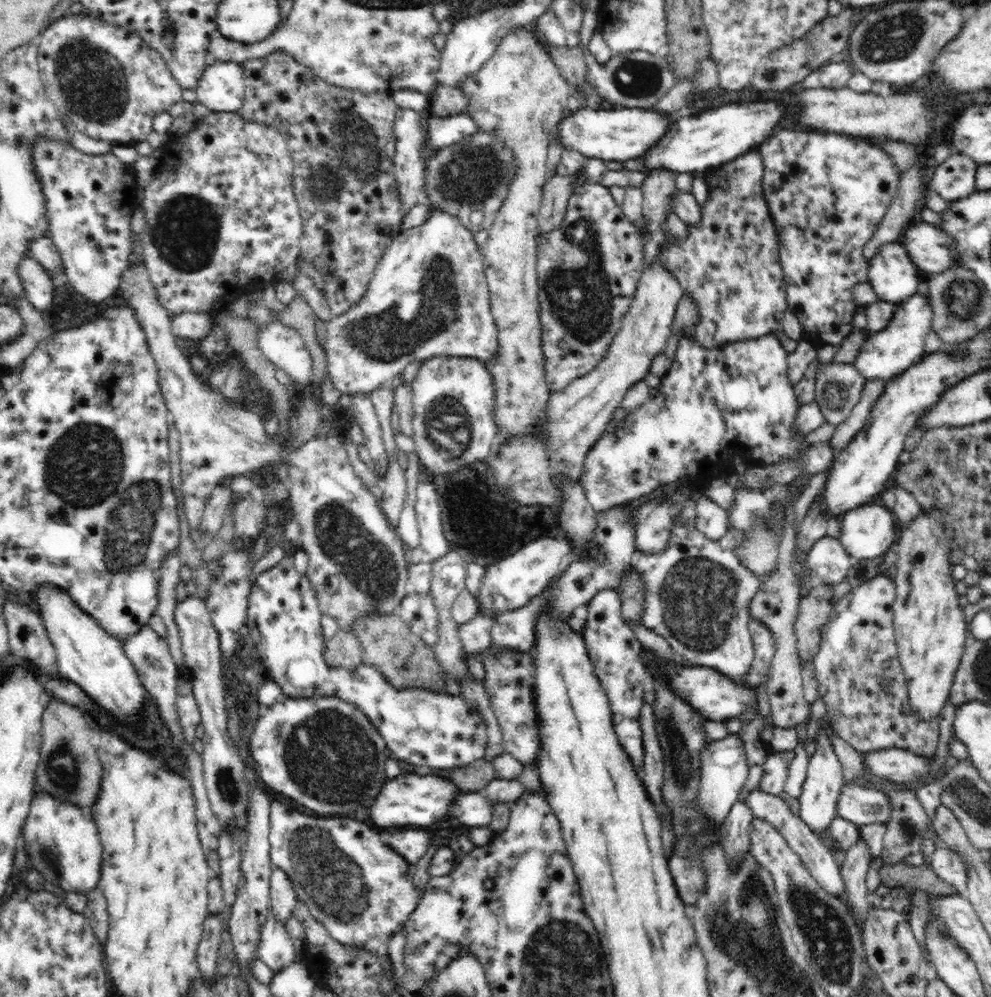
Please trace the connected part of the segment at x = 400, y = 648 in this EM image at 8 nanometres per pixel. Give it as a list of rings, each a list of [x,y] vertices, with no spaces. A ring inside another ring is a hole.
[[[366,614],[358,618],[352,626],[362,647],[361,664],[375,666],[392,686],[398,690],[404,688],[425,688],[436,692],[449,692],[446,686],[446,675],[435,654],[398,614]]]

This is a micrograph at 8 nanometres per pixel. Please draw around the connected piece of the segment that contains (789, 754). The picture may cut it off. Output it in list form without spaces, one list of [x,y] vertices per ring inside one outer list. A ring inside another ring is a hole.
[[[771,751],[763,764],[763,775],[759,788],[768,794],[778,796],[784,790],[784,784],[788,776],[788,766],[794,758],[794,751]]]

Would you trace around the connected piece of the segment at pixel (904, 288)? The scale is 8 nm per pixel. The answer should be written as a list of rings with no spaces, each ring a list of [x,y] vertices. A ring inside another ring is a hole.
[[[901,241],[882,244],[869,260],[867,280],[871,284],[872,290],[882,300],[899,304],[910,298],[912,294],[916,294],[920,278],[924,278],[924,274],[911,261],[908,251]]]

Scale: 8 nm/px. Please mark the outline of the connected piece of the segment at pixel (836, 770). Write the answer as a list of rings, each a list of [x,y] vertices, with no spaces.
[[[827,715],[822,718],[822,722],[818,724],[818,732],[816,738],[816,752],[809,758],[807,767],[807,776],[801,787],[801,795],[799,796],[799,817],[817,834],[820,836],[822,832],[828,831],[830,822],[836,818],[836,802],[845,784],[843,779],[843,766],[832,747],[831,732],[834,731],[831,720]]]

